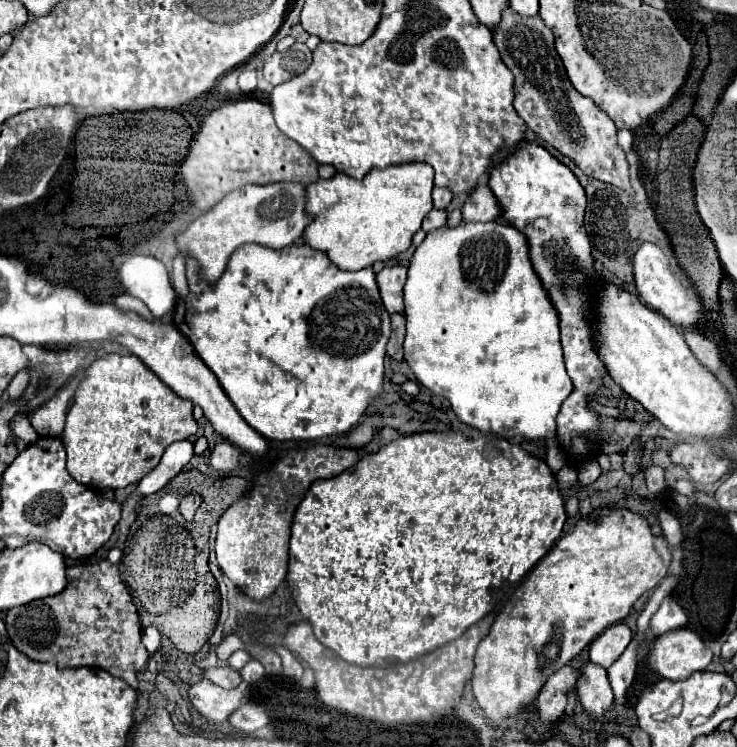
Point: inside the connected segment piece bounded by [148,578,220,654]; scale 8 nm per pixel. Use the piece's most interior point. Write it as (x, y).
(189, 626)

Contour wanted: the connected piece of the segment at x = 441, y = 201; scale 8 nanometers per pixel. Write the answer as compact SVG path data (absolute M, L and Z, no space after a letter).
M434 188L434 206L436 208L440 208L440 210L448 208L450 200L452 200L452 192L448 188Z

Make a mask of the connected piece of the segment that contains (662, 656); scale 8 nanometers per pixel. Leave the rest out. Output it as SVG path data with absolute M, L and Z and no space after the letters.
M688 628L656 636L648 644L648 666L668 680L688 678L692 672L706 670L712 652Z

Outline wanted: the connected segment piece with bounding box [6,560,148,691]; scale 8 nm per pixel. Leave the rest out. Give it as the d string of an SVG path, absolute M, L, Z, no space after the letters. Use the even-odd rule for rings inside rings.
M100 560L76 564L66 570L66 590L56 596L12 608L6 614L6 628L12 644L32 660L54 660L60 668L94 666L120 676L139 691L136 672L146 668L148 652L142 644L142 626L118 566ZM20 626L20 628L18 628Z

